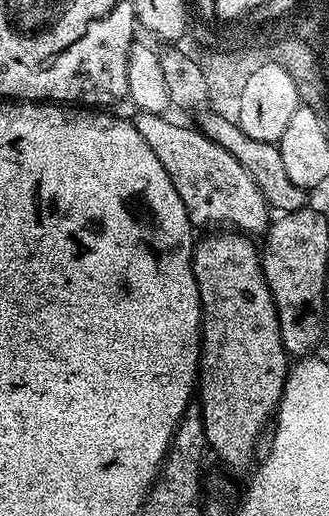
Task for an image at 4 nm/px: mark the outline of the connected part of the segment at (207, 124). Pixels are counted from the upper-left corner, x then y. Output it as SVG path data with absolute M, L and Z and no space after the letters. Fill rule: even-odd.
M206 112L201 118L199 130L210 141L217 142L218 145L222 146L224 150L229 152L243 166L245 171L249 173L251 180L255 182L255 188L265 198L266 205L274 211L280 212L281 214L290 214L291 212L302 209L306 205L306 191L301 190L287 180L287 176L283 172L281 157L274 143L251 140L249 136L242 133L232 117L224 114Z

